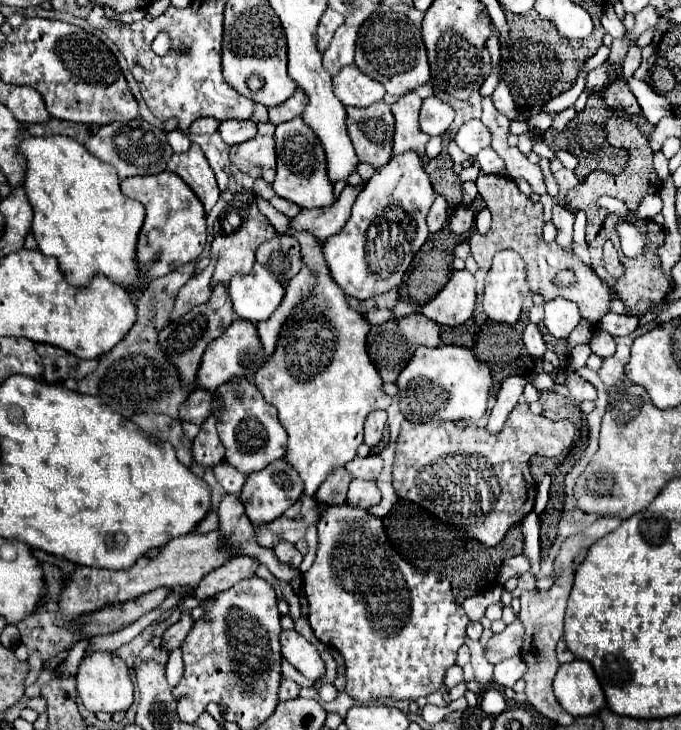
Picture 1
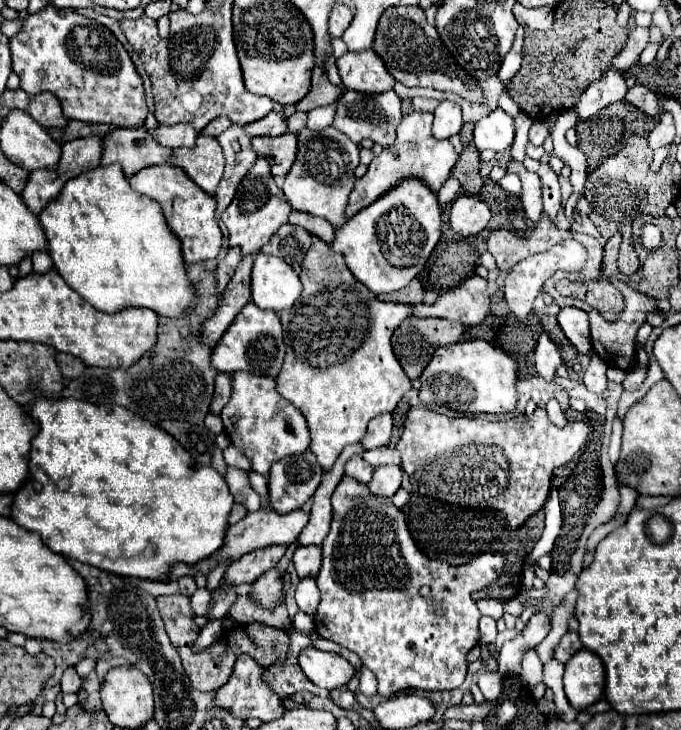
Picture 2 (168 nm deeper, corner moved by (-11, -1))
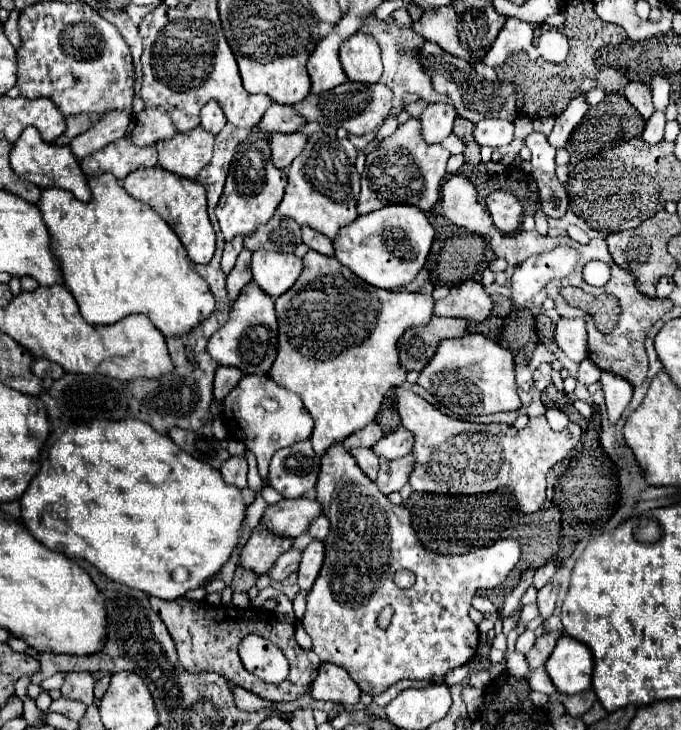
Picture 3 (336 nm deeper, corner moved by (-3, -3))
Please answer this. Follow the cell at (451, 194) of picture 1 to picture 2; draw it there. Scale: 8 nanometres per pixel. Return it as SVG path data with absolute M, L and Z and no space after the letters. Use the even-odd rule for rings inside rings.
M466 123L462 127L462 131L460 131L460 139L462 139L464 151L460 153L460 161L452 167L450 177L460 181L460 187L462 187L464 193L478 195L478 191L482 187L482 179L480 179L480 171L478 171L480 153L476 149L474 141L472 141L472 129L474 129L474 125Z

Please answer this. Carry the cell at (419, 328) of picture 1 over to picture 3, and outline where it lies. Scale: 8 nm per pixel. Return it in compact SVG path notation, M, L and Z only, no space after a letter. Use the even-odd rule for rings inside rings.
M434 317L424 327L410 327L398 341L400 365L406 371L422 371L434 357L440 341L450 337L464 337L468 333L466 319Z

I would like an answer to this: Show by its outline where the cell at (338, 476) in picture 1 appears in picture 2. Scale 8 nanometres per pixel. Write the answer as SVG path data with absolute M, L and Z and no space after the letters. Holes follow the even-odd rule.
M352 455L352 457L348 459L346 467L344 467L344 475L346 475L346 477L352 477L352 479L364 483L364 485L370 481L372 471L374 471L374 469L362 459L362 455Z

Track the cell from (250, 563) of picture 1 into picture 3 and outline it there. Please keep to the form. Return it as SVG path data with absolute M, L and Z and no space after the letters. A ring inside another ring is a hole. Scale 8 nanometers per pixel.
M256 525L252 531L248 543L244 545L240 553L240 565L246 569L252 569L256 573L268 573L276 559L292 547L294 539L276 539L274 535L268 535L264 527Z

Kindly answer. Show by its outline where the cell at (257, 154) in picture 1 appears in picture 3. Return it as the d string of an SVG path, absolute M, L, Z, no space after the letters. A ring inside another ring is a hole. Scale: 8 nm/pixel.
M276 133L272 135L270 147L272 147L272 161L278 169L288 169L290 163L300 155L304 149L308 137L304 133Z

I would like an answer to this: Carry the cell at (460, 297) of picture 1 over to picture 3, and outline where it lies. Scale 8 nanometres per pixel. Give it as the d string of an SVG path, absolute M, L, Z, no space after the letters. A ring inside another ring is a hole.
M464 281L454 285L450 293L436 301L434 315L438 317L464 317L468 321L484 321L492 311L492 297L478 281Z

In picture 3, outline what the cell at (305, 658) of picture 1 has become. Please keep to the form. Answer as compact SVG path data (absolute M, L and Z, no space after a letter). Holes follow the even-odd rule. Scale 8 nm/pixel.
M320 663L318 679L312 683L310 695L312 699L318 701L332 701L346 705L360 701L360 687L342 667L332 663Z

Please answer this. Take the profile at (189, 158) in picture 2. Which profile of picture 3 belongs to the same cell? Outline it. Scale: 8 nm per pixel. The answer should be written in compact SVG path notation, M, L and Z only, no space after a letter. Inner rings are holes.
M204 127L186 133L178 131L172 139L156 143L158 165L186 179L196 179L200 169L212 159L212 147L214 135L204 131Z

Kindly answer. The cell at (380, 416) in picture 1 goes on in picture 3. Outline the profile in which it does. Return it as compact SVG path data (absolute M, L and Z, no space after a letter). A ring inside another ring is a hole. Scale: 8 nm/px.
M368 423L366 427L362 427L360 431L354 431L352 435L348 435L348 439L342 443L346 449L352 447L372 447L376 441L380 441L384 437L382 429L378 423Z

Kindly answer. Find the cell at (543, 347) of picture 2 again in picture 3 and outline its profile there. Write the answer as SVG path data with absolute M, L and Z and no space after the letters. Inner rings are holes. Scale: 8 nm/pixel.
M542 363L542 365L534 371L534 387L536 387L538 391L544 391L544 389L552 383L550 373L552 373L552 365L550 365L550 363Z

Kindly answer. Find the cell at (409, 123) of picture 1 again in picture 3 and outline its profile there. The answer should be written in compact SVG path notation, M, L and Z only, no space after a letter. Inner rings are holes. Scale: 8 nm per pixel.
M408 119L378 149L366 155L366 167L362 173L362 193L358 201L358 213L370 213L386 205L414 205L420 211L430 211L440 195L440 185L446 175L446 163L450 153L442 145L428 145L420 135L420 121Z

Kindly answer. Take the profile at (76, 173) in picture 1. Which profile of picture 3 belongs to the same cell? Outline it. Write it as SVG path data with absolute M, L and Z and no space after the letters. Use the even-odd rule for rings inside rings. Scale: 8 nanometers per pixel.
M108 173L90 177L90 189L90 203L80 203L64 189L44 189L38 205L52 235L52 251L56 251L54 255L60 259L66 287L74 295L82 317L90 325L112 325L126 315L142 313L164 337L188 335L188 331L196 329L196 325L200 325L204 319L208 319L208 315L216 311L216 301L210 293L208 283L196 275L176 233L156 211L152 211L152 207L132 199L116 177Z

